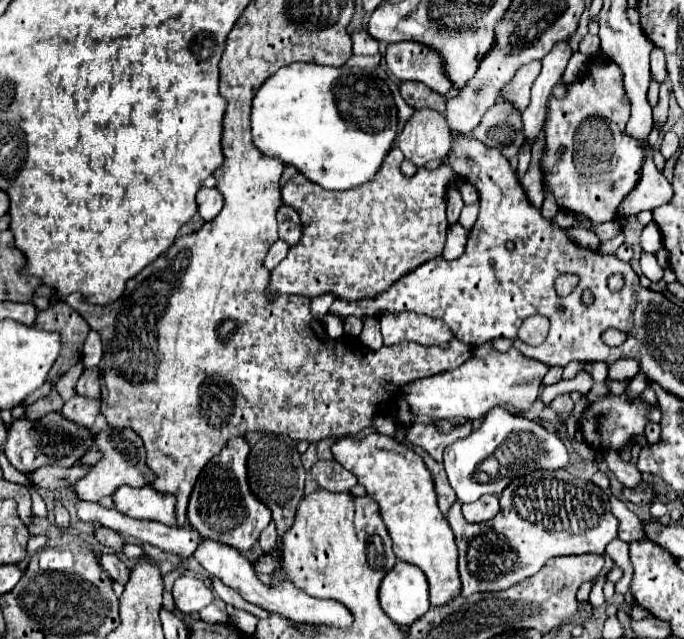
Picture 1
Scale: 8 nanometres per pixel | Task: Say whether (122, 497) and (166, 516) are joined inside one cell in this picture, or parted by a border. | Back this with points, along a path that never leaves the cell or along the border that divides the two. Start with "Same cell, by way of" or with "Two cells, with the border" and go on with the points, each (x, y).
Same cell, by way of (137, 497)

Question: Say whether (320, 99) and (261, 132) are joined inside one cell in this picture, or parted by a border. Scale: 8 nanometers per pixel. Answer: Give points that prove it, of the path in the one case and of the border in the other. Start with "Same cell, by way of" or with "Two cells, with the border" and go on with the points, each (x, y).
Same cell, by way of (289, 107)

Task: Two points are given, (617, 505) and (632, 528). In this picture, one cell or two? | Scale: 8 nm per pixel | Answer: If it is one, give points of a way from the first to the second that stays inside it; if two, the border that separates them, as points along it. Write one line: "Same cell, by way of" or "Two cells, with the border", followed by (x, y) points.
Same cell, by way of (627, 517)

